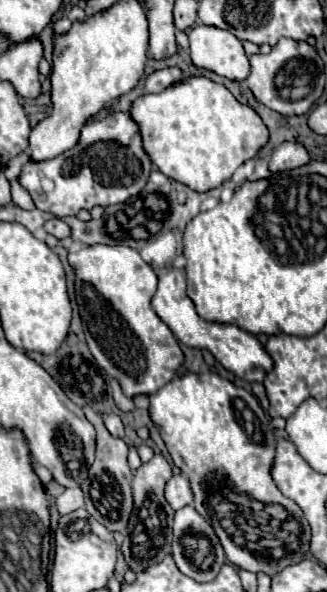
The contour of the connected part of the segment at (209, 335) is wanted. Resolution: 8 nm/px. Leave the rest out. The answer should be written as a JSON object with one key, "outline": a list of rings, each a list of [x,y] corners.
{"outline":[[[170,268],[164,274],[158,274],[158,290],[150,300],[152,310],[166,322],[172,334],[186,346],[192,348],[206,348],[214,354],[214,358],[232,374],[248,382],[262,382],[262,376],[270,372],[270,356],[262,352],[262,344],[250,332],[234,326],[234,324],[220,324],[208,322],[196,314],[194,302],[186,294],[186,272],[178,268]]]}

